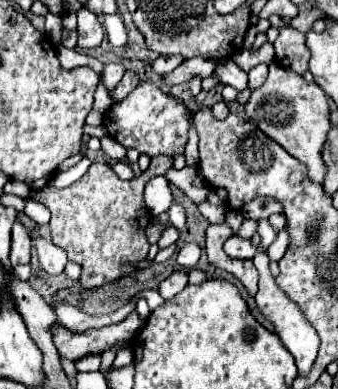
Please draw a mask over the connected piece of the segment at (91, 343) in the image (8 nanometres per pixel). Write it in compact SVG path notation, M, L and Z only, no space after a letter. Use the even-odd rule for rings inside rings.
M131 312L123 322L103 326L97 330L71 332L61 324L53 326L53 342L61 354L61 358L77 362L89 354L103 354L117 342L131 342L133 336L141 330L143 320L139 320L137 312Z

